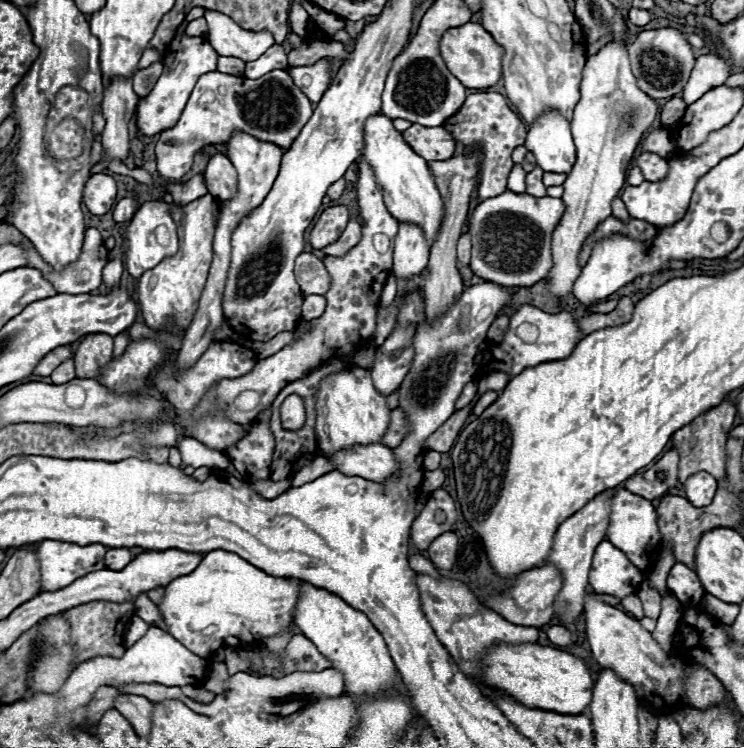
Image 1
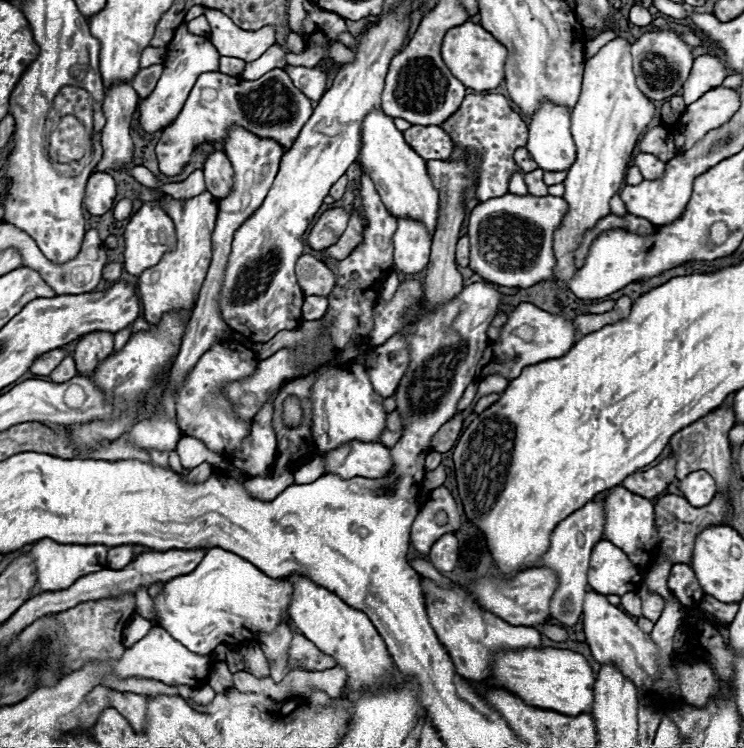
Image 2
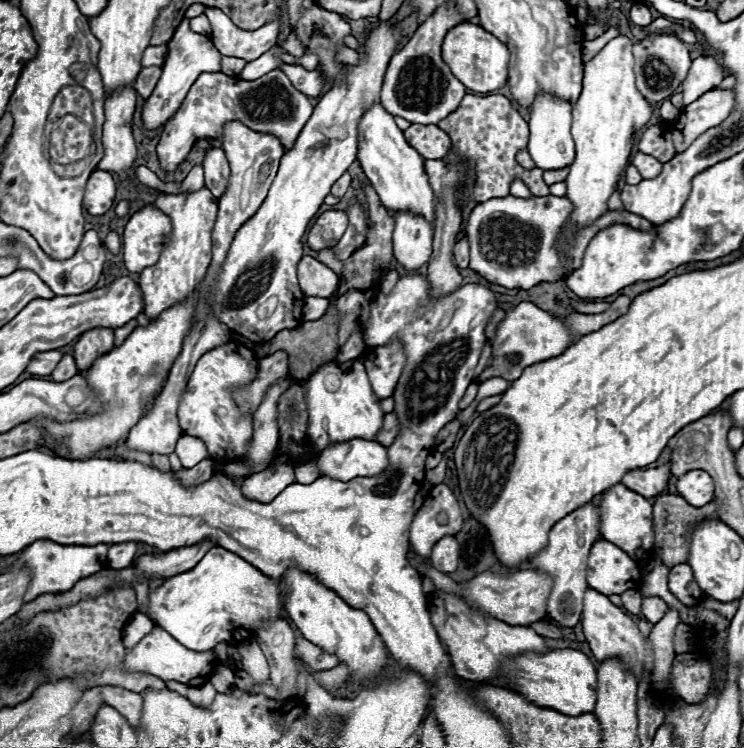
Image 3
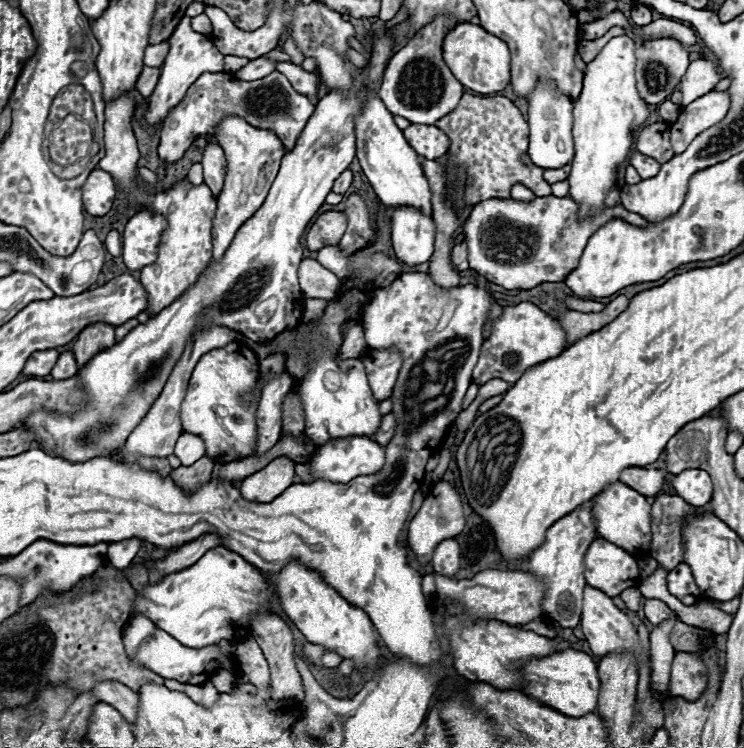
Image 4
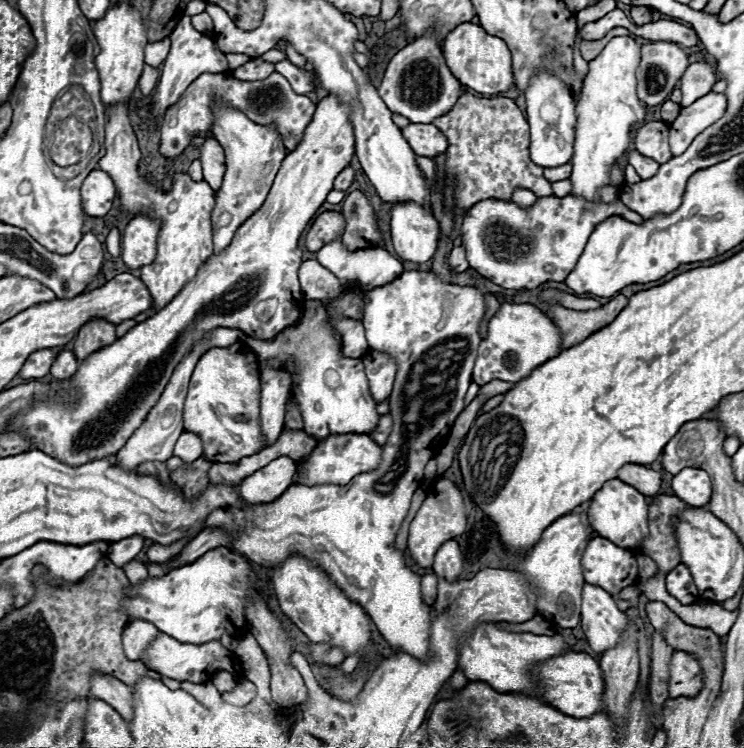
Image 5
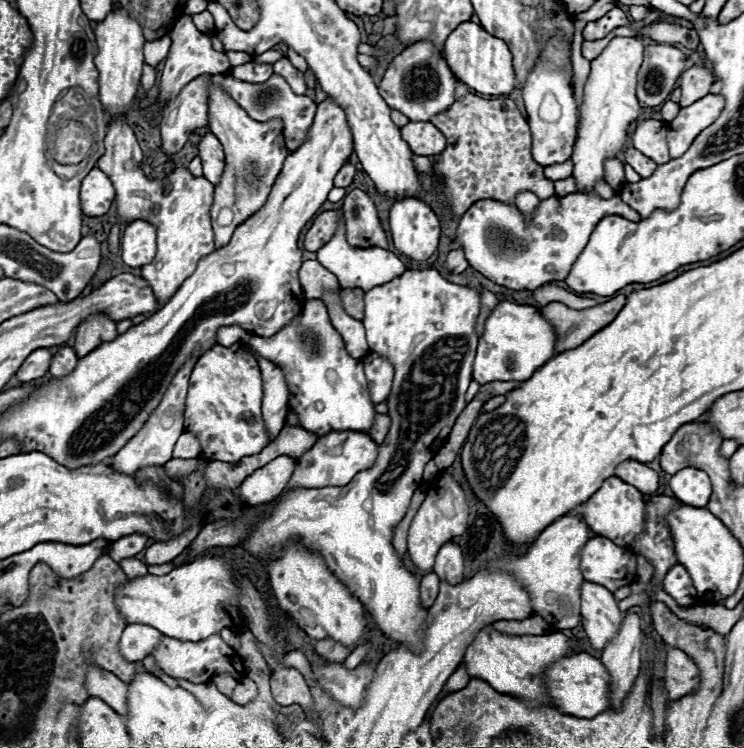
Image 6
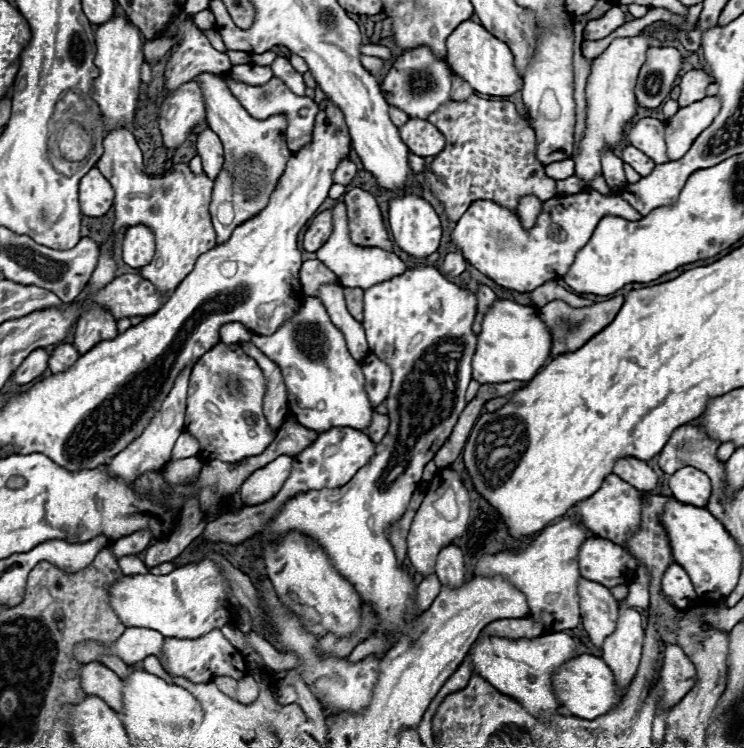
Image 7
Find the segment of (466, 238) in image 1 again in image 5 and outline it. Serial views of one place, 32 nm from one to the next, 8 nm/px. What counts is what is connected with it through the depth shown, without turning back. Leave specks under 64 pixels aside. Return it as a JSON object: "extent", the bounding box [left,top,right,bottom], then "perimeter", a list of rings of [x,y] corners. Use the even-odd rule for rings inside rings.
{"extent":[448,246,468,274],"perimeter":[[[456,246],[452,248],[452,252],[448,254],[448,266],[458,274],[458,272],[464,272],[468,268],[468,260],[466,260],[466,252],[464,252],[464,246]]]}

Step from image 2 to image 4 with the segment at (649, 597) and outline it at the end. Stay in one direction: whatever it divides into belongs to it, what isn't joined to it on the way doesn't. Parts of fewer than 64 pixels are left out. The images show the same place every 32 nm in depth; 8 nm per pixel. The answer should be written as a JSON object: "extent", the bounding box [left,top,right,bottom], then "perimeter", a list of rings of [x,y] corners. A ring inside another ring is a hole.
{"extent":[644,600,672,626],"perimeter":[[[646,600],[644,602],[644,614],[652,626],[660,626],[666,618],[672,618],[672,610],[662,600]]]}

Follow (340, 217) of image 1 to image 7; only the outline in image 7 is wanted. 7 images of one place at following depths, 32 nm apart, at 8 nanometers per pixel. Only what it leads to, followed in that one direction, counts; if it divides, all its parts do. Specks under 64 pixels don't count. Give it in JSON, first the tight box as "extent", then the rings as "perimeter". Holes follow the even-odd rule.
{"extent":[304,210,332,252],"perimeter":[[[324,210],[320,214],[316,214],[304,234],[304,250],[308,252],[316,252],[326,240],[328,236],[332,234],[332,212],[330,210]]]}

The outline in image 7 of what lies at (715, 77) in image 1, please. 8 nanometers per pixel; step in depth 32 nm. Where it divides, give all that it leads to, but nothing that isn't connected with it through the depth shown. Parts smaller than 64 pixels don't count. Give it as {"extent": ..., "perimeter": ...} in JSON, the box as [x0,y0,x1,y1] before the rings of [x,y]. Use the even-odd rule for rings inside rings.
{"extent":[678,70,712,106],"perimeter":[[[690,70],[688,74],[684,74],[680,78],[680,98],[678,104],[680,106],[688,106],[692,102],[698,102],[706,96],[706,88],[712,84],[712,76],[706,74],[704,70]]]}

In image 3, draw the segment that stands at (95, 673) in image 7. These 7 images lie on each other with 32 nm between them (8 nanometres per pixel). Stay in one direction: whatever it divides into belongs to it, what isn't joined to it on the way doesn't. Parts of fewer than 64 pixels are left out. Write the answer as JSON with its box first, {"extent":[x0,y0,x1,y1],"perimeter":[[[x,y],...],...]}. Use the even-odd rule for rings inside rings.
{"extent":[100,684,142,726],"perimeter":[[[108,684],[100,686],[100,694],[102,694],[104,702],[108,706],[116,708],[132,726],[138,724],[140,712],[142,712],[142,696],[140,694],[120,688],[120,686],[108,686]]]}

